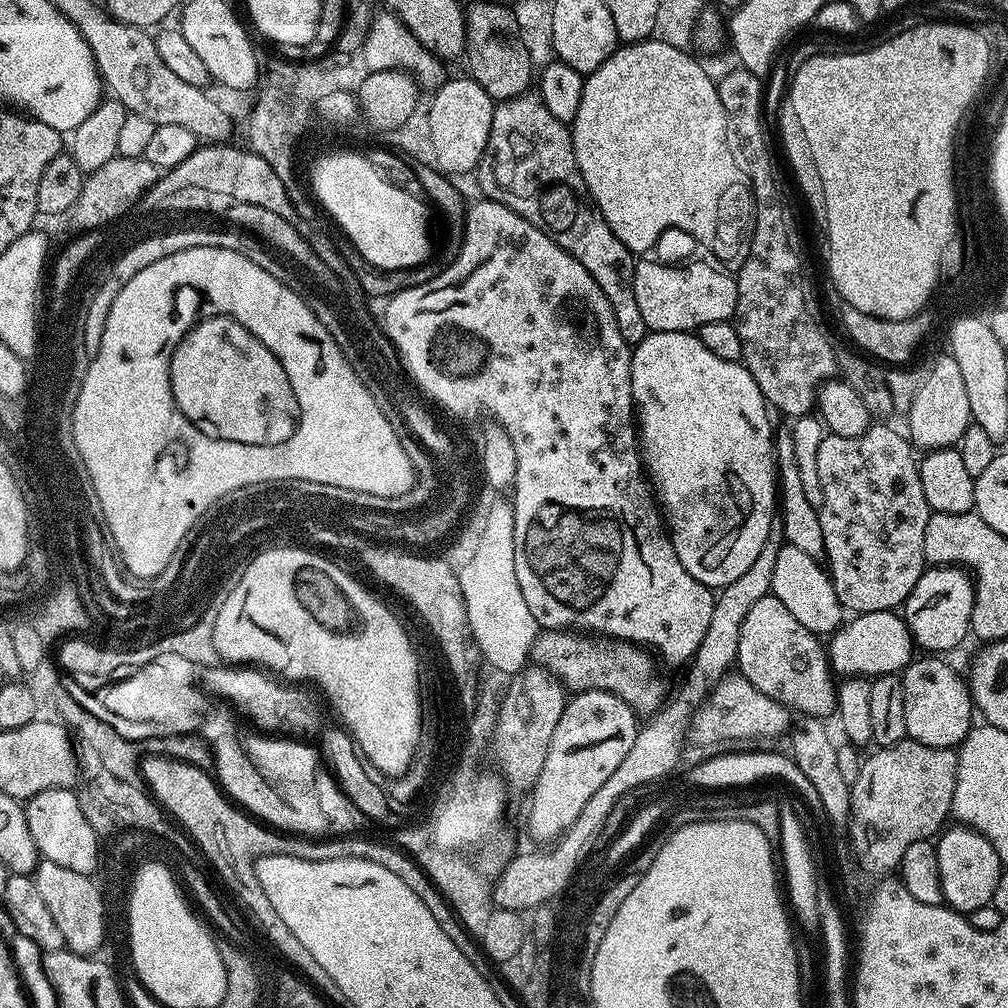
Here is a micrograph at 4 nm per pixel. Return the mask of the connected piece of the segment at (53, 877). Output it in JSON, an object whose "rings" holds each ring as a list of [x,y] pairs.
{"rings":[[[41,859],[40,863],[37,864],[34,879],[38,886],[38,894],[42,897],[42,902],[46,902],[50,915],[54,917],[54,923],[58,925],[58,930],[62,930],[65,948],[79,956],[99,953],[100,943],[104,940],[106,913],[97,881],[92,876],[78,874],[78,870],[66,870],[66,866],[58,866],[58,862],[50,862],[46,859]]]}

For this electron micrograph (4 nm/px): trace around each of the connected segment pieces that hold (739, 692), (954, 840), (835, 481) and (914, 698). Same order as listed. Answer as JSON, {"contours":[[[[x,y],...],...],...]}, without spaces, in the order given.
{"contours":[[[[727,674],[714,685],[704,701],[692,717],[690,740],[696,744],[724,744],[727,740],[776,740],[780,735],[787,733],[794,723],[793,713],[784,704],[779,704],[774,698],[762,694],[758,686],[750,686],[745,676]]],[[[967,826],[955,827],[945,827],[935,841],[938,874],[942,878],[944,904],[955,912],[967,914],[992,903],[1002,865],[998,850],[994,850],[994,846],[986,837]]],[[[873,423],[860,436],[864,442],[848,442],[848,436],[826,434],[818,446],[818,482],[822,485],[822,506],[818,511],[824,539],[823,559],[838,602],[852,614],[899,609],[926,567],[922,538],[926,538],[930,509],[926,494],[922,494],[918,452],[911,439],[903,431],[895,432],[890,424]]],[[[928,654],[923,657],[913,659],[912,663],[904,669],[902,673],[902,694],[904,695],[904,705],[906,706],[906,730],[907,739],[922,742],[922,746],[942,746],[943,748],[956,748],[968,736],[974,727],[974,705],[972,693],[966,683],[965,677],[959,676],[950,665],[947,659],[937,658]]]]}

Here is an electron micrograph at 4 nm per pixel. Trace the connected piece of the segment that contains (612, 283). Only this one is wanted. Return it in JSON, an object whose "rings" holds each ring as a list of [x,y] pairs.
{"rings":[[[525,94],[515,96],[509,100],[499,101],[492,110],[492,125],[490,126],[490,138],[486,142],[486,150],[480,159],[480,167],[475,171],[478,182],[481,184],[483,195],[489,200],[498,202],[514,214],[526,218],[538,230],[542,230],[566,254],[573,256],[582,266],[586,266],[586,274],[598,282],[602,294],[610,302],[614,310],[614,318],[618,326],[618,334],[629,346],[640,343],[642,337],[647,336],[649,329],[646,322],[642,322],[642,314],[638,311],[638,301],[634,298],[634,270],[637,261],[634,253],[610,230],[606,218],[602,218],[600,211],[596,209],[596,203],[588,193],[586,182],[580,173],[578,162],[574,158],[574,146],[569,125],[562,123],[540,101],[539,95]]]}

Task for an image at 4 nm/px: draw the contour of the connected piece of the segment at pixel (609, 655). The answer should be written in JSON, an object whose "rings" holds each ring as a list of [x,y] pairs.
{"rings":[[[544,630],[536,637],[530,660],[533,665],[554,673],[565,689],[573,693],[613,692],[637,714],[655,712],[666,699],[653,653],[641,645],[629,644],[627,640],[593,638],[576,630]]]}

